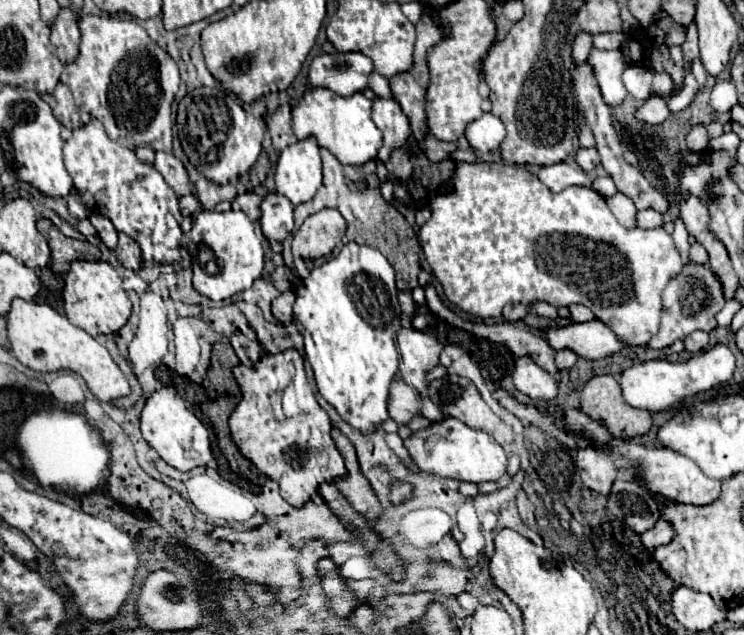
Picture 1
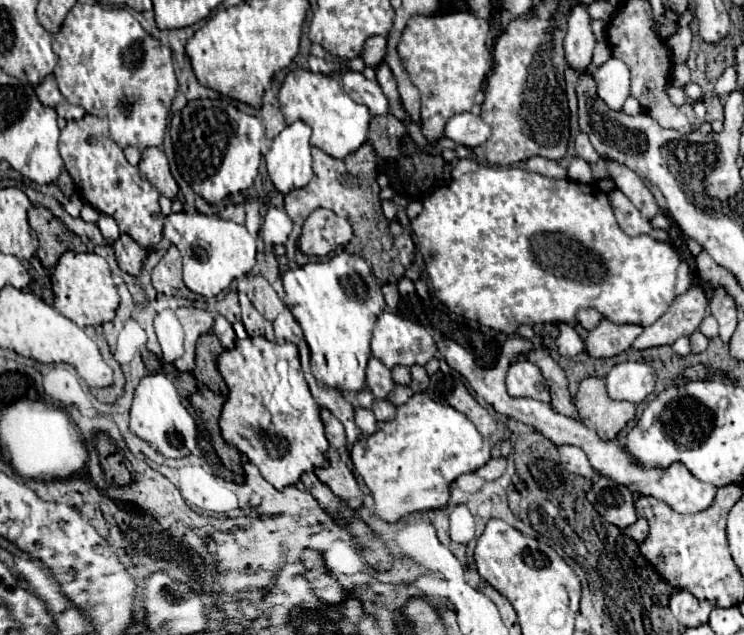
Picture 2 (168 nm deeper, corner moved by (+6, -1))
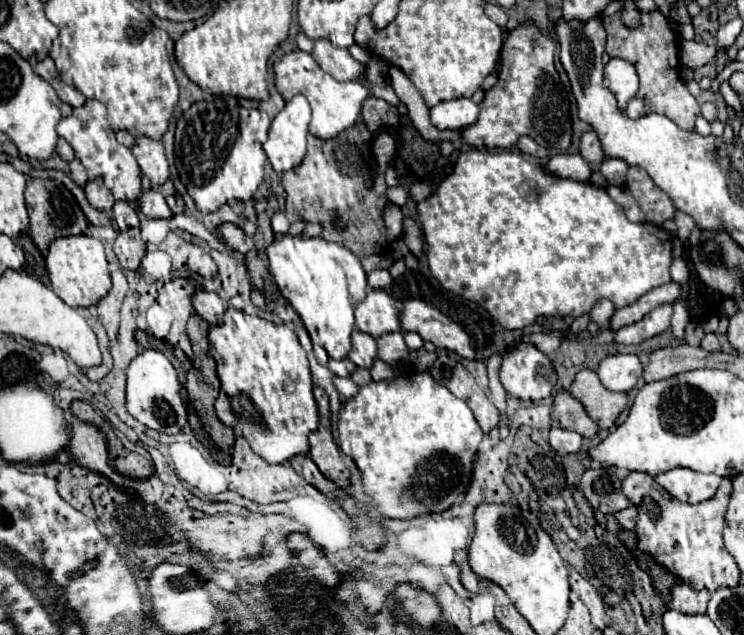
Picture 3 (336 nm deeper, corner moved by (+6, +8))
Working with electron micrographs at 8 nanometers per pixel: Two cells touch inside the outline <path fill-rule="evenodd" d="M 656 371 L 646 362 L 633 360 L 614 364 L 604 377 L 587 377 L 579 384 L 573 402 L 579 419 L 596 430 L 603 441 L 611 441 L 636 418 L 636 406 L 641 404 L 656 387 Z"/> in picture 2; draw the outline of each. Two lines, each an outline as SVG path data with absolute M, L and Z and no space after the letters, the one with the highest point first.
M628 360L614 364L604 378L612 399L628 401L637 406L654 391L657 375L646 362Z
M587 377L579 384L573 402L579 419L596 430L603 441L611 441L636 418L636 406L628 401L616 401L608 395L605 378Z

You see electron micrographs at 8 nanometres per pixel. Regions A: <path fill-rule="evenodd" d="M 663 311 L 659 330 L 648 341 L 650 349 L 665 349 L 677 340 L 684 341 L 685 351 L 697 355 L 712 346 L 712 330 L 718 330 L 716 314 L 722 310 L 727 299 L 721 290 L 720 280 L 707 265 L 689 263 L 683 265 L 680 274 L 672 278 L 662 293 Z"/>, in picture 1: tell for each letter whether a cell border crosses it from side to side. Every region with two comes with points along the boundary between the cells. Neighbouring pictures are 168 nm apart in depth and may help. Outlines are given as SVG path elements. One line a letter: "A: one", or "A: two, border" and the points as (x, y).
A: two, border (711, 334), (703, 330), (692, 331), (683, 340)

